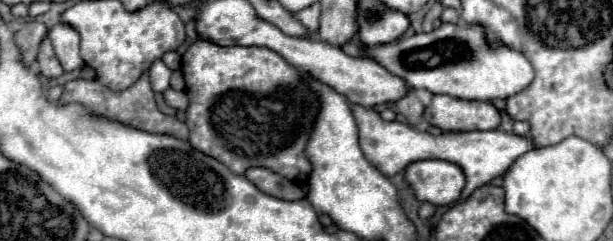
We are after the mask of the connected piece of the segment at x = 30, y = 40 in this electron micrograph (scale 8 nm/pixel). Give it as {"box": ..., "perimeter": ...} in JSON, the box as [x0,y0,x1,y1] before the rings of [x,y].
{"box":[16,22,46,66],"perimeter":[[[26,22],[22,24],[22,28],[16,32],[16,44],[20,46],[22,54],[24,54],[24,62],[30,66],[34,60],[36,60],[36,54],[38,54],[38,46],[42,42],[42,38],[46,36],[46,26],[40,24],[40,22]]]}

